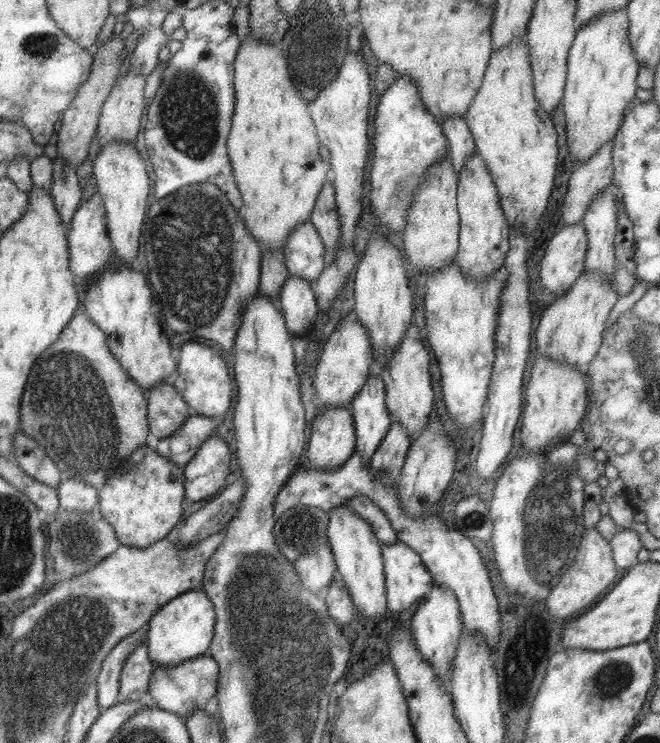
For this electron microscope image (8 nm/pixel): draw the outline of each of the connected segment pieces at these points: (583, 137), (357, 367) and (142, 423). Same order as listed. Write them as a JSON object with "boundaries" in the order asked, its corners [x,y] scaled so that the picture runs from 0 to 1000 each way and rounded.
{"boundaries":[[[[950,9],[918,15],[902,22],[873,42],[873,51],[862,67],[859,109],[853,137],[859,190],[865,211],[877,221],[906,202],[912,192],[927,190],[942,167],[948,143],[964,132],[968,121],[965,105],[970,85],[955,62]]],[[[527,424],[518,428],[491,463],[473,507],[474,518],[482,528],[480,538],[486,546],[530,549],[533,537],[555,517],[567,487],[565,463],[548,432]]],[[[130,421],[115,423],[106,433],[89,450],[88,458],[70,467],[59,478],[44,501],[39,517],[32,536],[30,565],[32,579],[24,581],[20,587],[20,614],[33,633],[38,633],[48,643],[65,649],[79,657],[86,657],[97,641],[114,643],[144,654],[148,659],[158,654],[161,642],[179,633],[180,627],[189,624],[195,611],[200,611],[209,602],[221,599],[221,587],[226,583],[226,573],[223,567],[223,536],[220,526],[212,518],[185,495],[179,483],[170,476],[165,470],[161,450],[142,432],[136,431]]]]}

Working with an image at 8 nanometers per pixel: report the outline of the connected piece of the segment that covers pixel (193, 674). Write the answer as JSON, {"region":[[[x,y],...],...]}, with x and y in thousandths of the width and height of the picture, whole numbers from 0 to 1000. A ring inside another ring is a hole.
{"region":[[[306,880],[297,886],[267,895],[232,894],[233,899],[226,915],[229,946],[245,956],[285,964],[291,957],[309,954],[315,939],[329,933],[332,896],[317,880]]]}

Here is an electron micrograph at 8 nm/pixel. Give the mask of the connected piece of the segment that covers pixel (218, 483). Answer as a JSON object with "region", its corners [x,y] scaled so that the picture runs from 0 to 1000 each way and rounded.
{"region":[[[327,581],[312,591],[300,608],[279,627],[280,633],[280,670],[300,676],[312,673],[347,650],[348,600]]]}

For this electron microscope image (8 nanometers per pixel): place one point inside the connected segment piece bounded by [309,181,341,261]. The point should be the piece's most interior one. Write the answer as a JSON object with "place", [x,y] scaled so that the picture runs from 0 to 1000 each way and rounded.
{"place":[491,292]}

